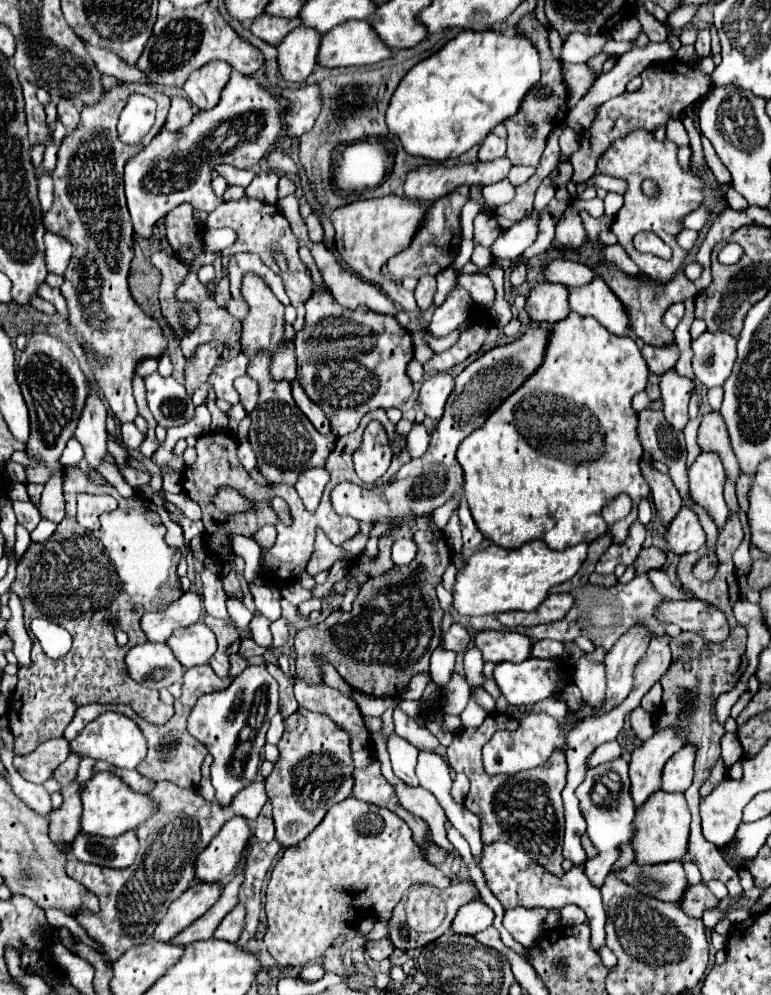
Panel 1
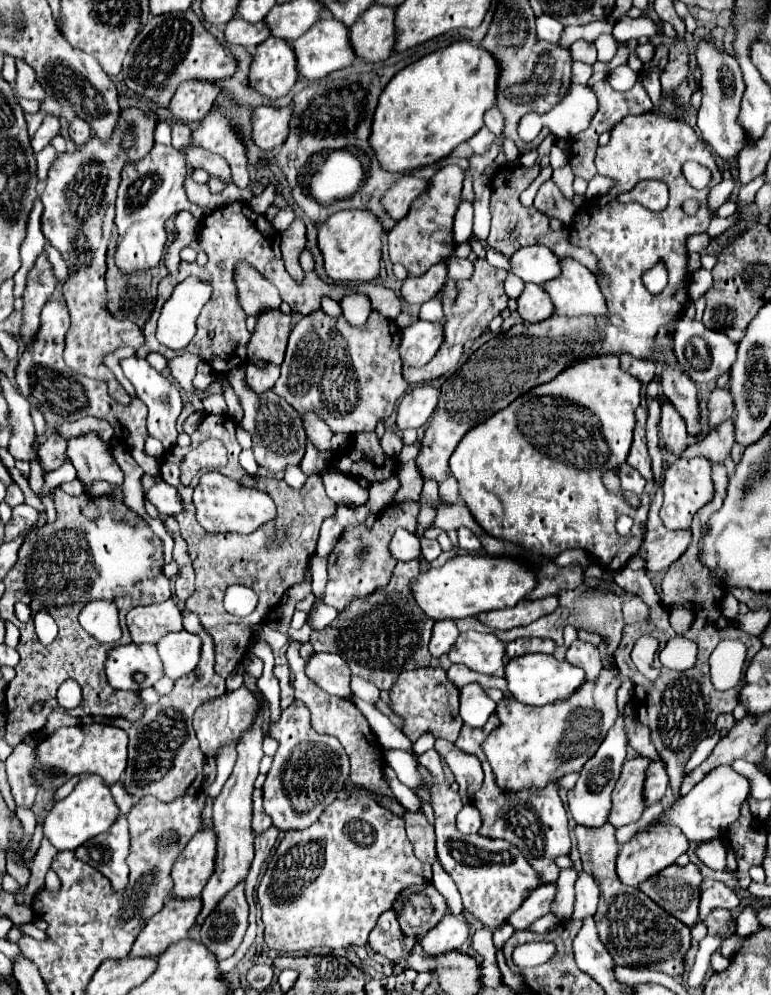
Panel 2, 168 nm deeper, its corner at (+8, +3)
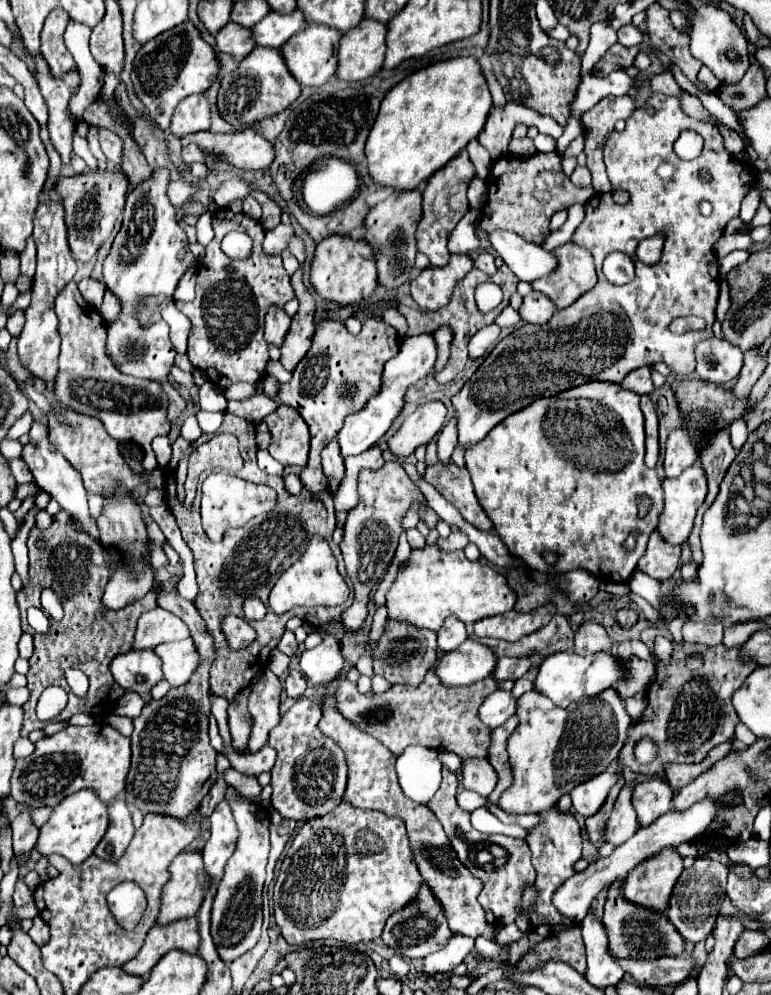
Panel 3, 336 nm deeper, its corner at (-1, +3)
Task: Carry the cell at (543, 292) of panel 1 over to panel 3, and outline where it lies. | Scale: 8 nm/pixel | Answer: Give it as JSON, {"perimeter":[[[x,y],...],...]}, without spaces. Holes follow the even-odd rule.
{"perimeter":[[[532,291],[530,295],[524,297],[524,303],[520,307],[520,317],[524,323],[536,323],[544,325],[556,311],[556,305],[552,305],[552,299],[546,297],[544,293]]]}

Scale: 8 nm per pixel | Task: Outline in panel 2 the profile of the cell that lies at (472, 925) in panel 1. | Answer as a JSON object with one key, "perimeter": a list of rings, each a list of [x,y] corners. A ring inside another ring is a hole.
{"perimeter":[[[447,913],[447,917],[439,921],[439,925],[435,925],[429,933],[425,933],[425,937],[421,939],[421,947],[429,957],[437,957],[459,949],[467,937],[469,925],[465,921],[465,915]]]}

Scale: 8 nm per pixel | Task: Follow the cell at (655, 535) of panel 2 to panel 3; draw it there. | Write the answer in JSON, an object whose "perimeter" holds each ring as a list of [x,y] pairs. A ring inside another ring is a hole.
{"perimeter":[[[654,531],[654,533],[650,533],[650,541],[648,541],[646,553],[638,561],[638,569],[648,573],[650,577],[654,577],[658,581],[666,581],[678,569],[680,555],[682,555],[682,547],[680,545],[666,543],[664,539],[660,539],[660,533]]]}

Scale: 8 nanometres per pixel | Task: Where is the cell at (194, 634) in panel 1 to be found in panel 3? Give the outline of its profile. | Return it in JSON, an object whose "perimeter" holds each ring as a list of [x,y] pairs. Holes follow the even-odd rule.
{"perimeter":[[[192,639],[162,643],[154,649],[162,659],[164,679],[172,685],[184,685],[200,665],[200,655]]]}

